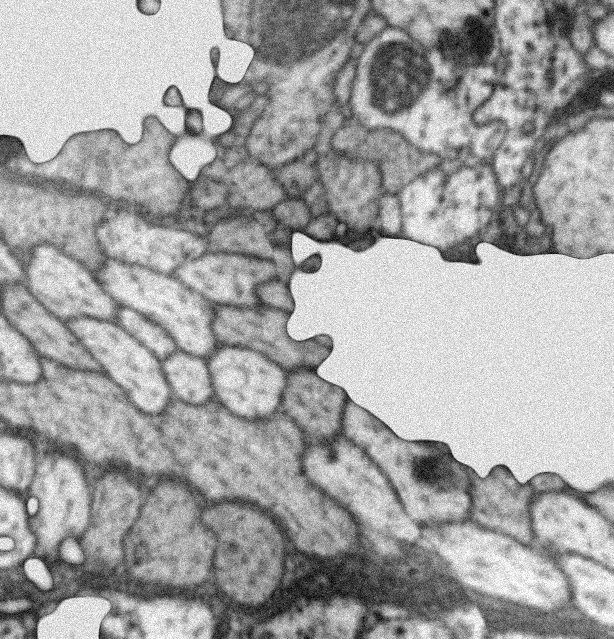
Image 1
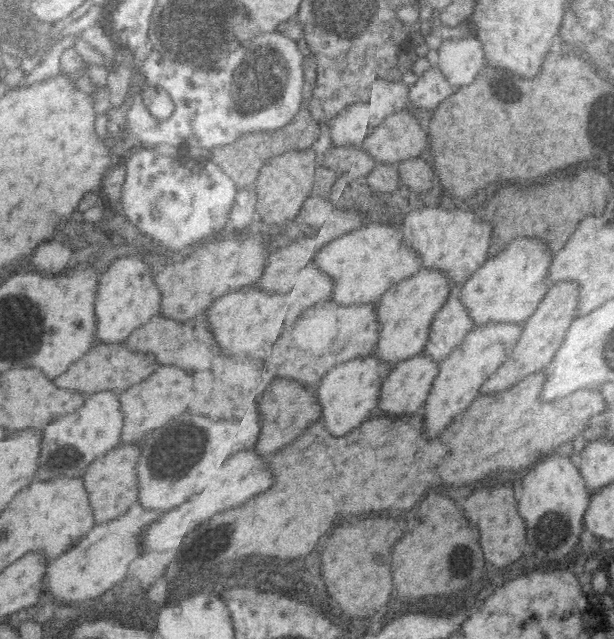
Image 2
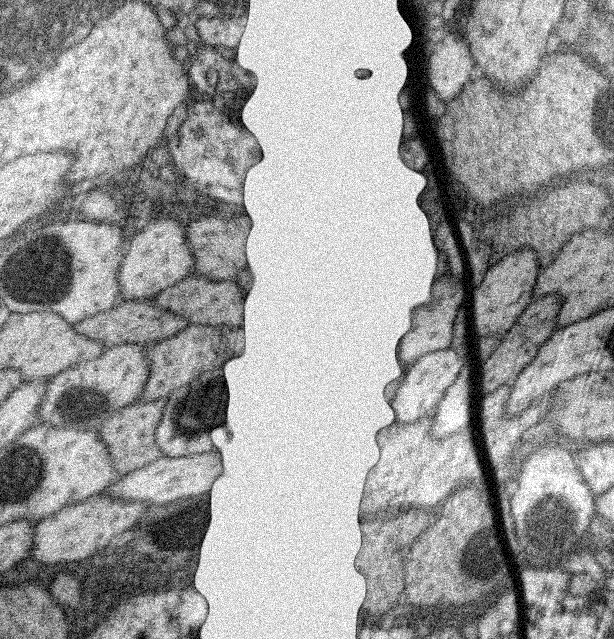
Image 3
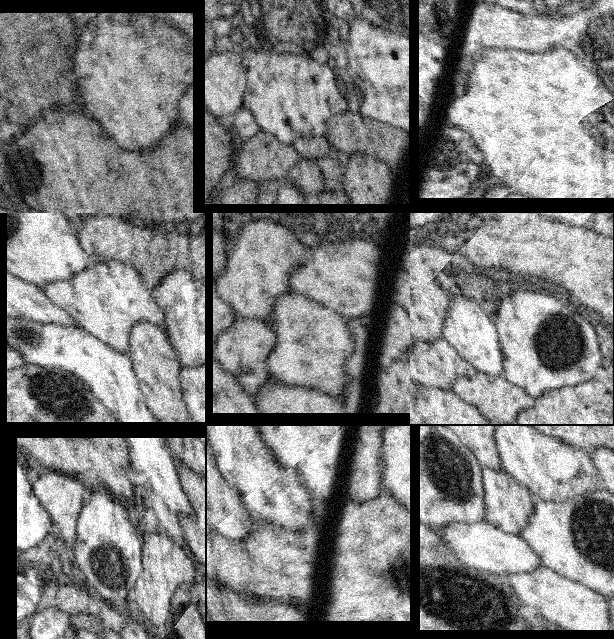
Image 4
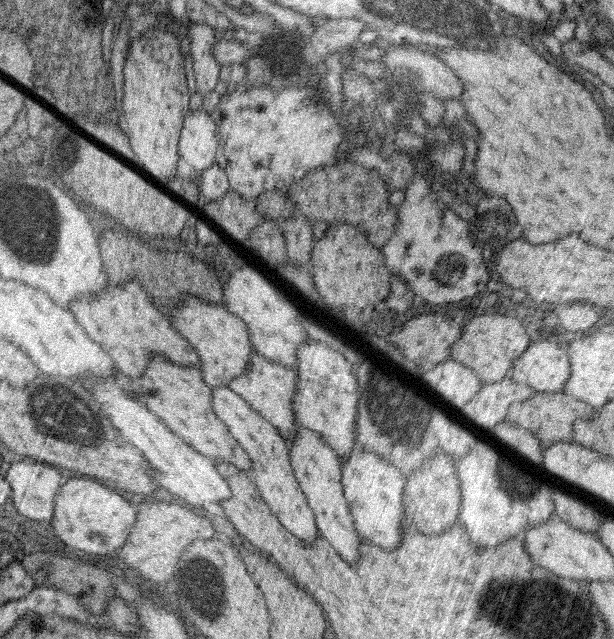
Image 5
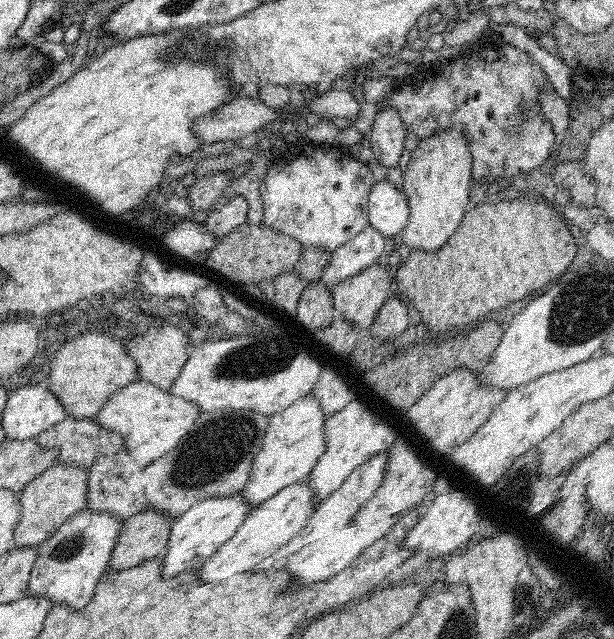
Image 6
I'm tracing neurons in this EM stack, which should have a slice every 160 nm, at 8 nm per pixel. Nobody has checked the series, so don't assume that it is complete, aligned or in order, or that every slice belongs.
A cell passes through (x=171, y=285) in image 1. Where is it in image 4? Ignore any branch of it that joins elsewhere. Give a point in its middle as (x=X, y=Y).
(x=310, y=346)

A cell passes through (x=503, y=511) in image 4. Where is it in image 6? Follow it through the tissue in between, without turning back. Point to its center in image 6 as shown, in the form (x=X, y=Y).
(x=7, y=579)

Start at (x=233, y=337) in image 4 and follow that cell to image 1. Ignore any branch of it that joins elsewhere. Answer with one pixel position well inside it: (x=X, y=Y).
(x=154, y=339)

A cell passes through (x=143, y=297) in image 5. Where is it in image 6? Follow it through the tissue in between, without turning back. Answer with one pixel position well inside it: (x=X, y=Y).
(x=451, y=411)

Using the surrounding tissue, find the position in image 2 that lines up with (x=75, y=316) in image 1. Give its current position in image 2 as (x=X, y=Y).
(x=533, y=298)

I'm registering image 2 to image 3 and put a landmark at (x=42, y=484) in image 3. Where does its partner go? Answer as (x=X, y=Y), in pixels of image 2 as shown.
(x=20, y=551)

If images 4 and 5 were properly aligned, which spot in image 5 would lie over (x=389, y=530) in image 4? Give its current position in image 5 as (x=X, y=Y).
(x=435, y=551)

